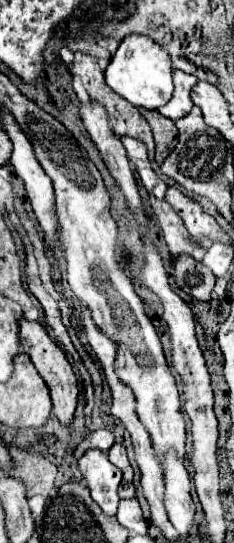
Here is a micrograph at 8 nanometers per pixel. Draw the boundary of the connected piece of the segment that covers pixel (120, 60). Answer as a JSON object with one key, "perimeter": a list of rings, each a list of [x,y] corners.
{"perimeter":[[[140,34],[126,36],[120,42],[104,74],[106,74],[106,84],[136,108],[158,110],[170,100],[172,90],[174,90],[172,64],[170,64],[168,52],[160,48],[156,42],[152,42],[150,38],[140,36]]]}

